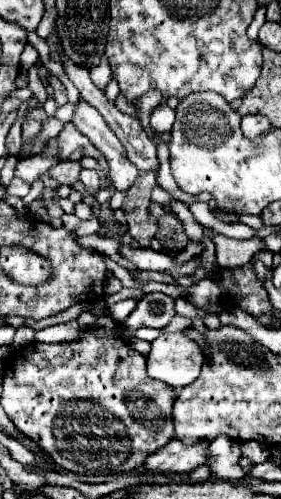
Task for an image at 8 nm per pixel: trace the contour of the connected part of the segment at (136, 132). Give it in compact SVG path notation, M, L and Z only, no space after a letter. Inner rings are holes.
M68 58L64 60L64 68L66 68L66 74L68 74L70 82L80 90L80 96L82 96L86 102L90 102L90 104L104 116L104 120L106 120L106 124L110 126L110 130L118 136L118 140L122 142L122 146L124 146L124 150L126 150L126 154L128 154L128 160L130 160L136 168L140 168L140 170L158 170L156 146L154 146L154 142L148 138L148 134L144 132L140 120L122 114L114 104L110 104L110 102L106 100L104 92L98 90L98 88L92 84L92 80L90 80L90 76L88 76L88 70L82 70L80 66L74 66L74 62L70 62Z

